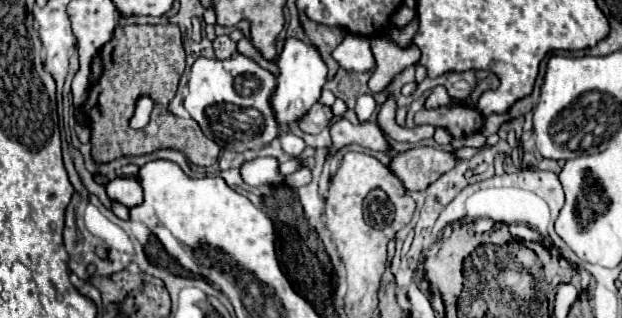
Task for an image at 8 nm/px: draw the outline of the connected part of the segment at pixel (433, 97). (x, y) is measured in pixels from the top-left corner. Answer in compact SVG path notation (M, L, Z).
M435 87L425 101L425 107L435 109L435 107L441 107L441 105L449 105L449 101L451 101L451 97L447 95L447 91L443 87Z

